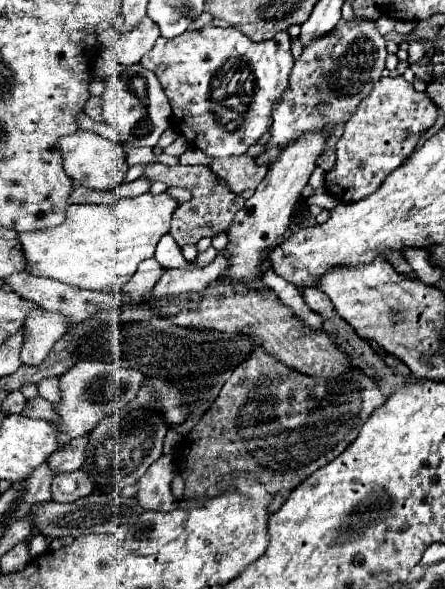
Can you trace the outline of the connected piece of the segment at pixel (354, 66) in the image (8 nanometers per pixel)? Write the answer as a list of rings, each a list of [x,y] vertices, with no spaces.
[[[341,19],[331,35],[311,39],[293,65],[289,89],[283,93],[283,99],[275,103],[275,111],[271,113],[273,123],[269,129],[271,139],[267,141],[265,151],[255,157],[255,163],[271,167],[279,153],[305,133],[321,131],[325,137],[331,137],[335,127],[347,123],[359,103],[373,91],[385,69],[385,57],[385,39],[377,31],[373,19]]]

